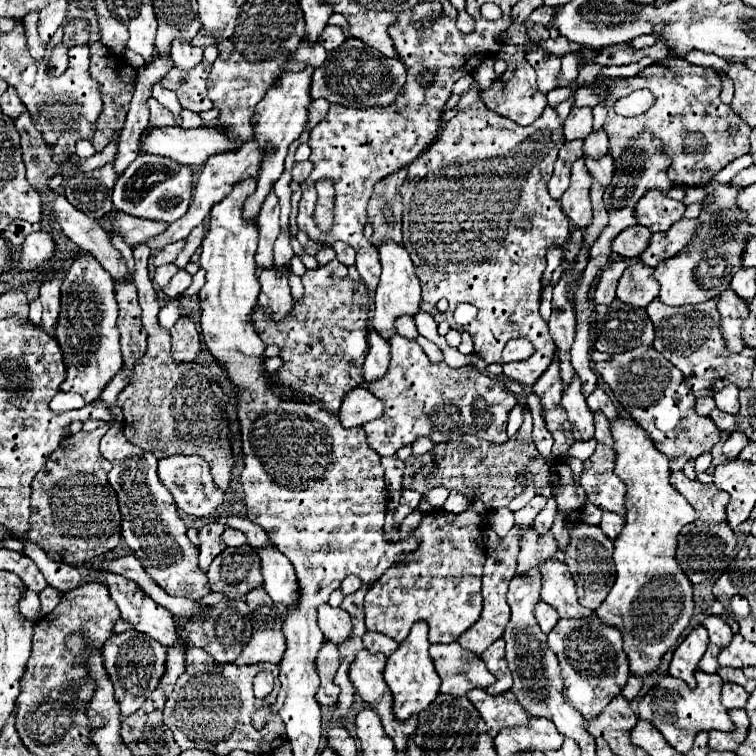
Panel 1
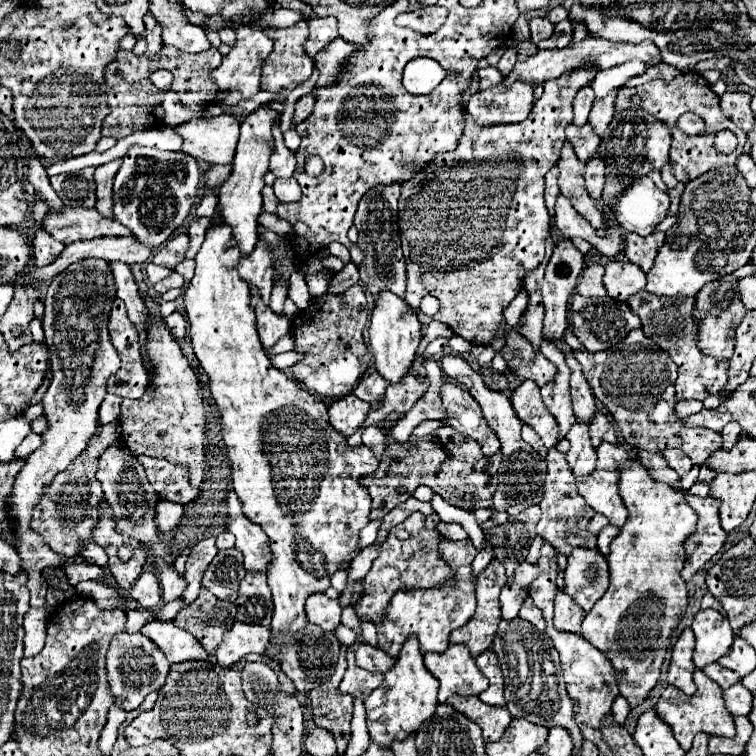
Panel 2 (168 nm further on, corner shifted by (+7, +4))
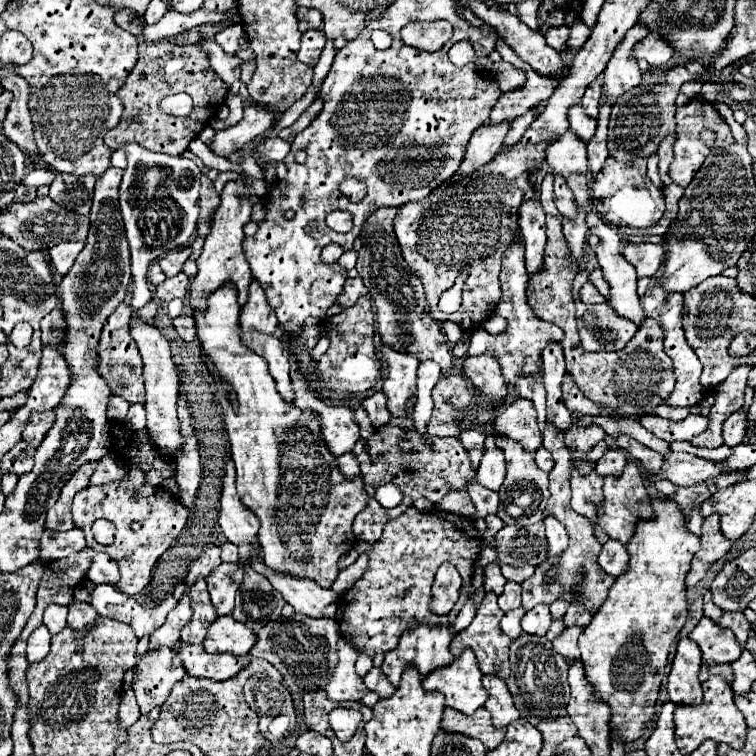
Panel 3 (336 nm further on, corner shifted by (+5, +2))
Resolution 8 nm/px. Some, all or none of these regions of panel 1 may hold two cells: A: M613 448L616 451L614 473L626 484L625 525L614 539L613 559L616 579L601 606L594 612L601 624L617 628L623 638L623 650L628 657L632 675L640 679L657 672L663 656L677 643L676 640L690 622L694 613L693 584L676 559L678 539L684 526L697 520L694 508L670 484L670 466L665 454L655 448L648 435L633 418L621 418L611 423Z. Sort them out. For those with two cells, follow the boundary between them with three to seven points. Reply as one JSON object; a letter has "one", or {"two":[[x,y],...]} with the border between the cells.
{"A":"one"}

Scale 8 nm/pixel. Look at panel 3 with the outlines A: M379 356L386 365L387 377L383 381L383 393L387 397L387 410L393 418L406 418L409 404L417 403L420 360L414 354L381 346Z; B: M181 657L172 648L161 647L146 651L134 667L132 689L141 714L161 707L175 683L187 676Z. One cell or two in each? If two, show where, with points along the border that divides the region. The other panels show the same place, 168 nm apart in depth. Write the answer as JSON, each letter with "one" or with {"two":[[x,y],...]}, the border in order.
{"A":"one","B":"one"}

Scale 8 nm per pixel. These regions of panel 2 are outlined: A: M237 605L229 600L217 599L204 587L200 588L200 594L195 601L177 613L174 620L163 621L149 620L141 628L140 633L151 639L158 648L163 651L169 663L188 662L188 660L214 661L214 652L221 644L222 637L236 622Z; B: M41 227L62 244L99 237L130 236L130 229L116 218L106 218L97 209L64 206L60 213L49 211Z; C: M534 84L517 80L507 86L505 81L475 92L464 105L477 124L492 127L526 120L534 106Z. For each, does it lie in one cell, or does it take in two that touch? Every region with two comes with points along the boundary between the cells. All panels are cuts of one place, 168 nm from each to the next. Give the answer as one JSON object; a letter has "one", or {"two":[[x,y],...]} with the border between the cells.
{"A":{"two":[[172,623],[178,627],[183,627],[213,657]]},"B":"one","C":"one"}

